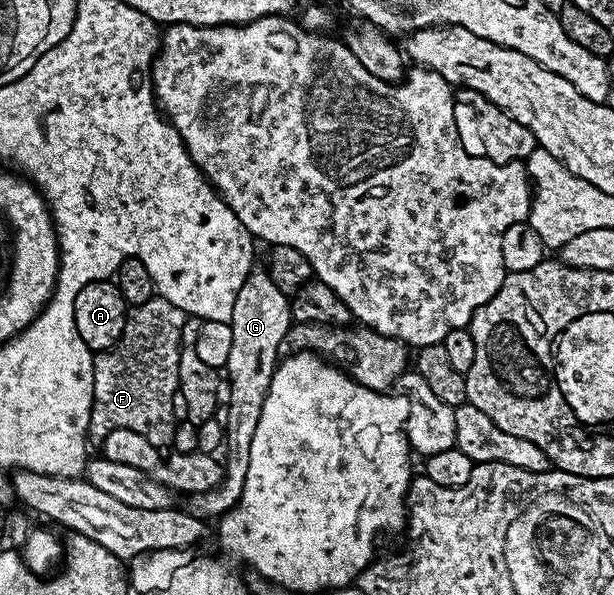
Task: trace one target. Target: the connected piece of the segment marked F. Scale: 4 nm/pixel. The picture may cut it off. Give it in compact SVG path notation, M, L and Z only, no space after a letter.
M161 296L129 307L120 340L111 350L94 356L91 439L101 440L115 432L131 430L139 439L154 446L166 446L173 440L182 333L187 317L176 304Z

